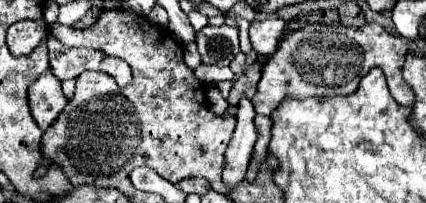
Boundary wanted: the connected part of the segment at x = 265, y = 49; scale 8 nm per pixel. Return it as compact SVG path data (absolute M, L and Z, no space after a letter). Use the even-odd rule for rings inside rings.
M267 17L263 21L253 21L249 29L249 37L253 43L253 49L257 53L275 53L275 45L279 45L283 33L287 31L287 19L283 17Z

